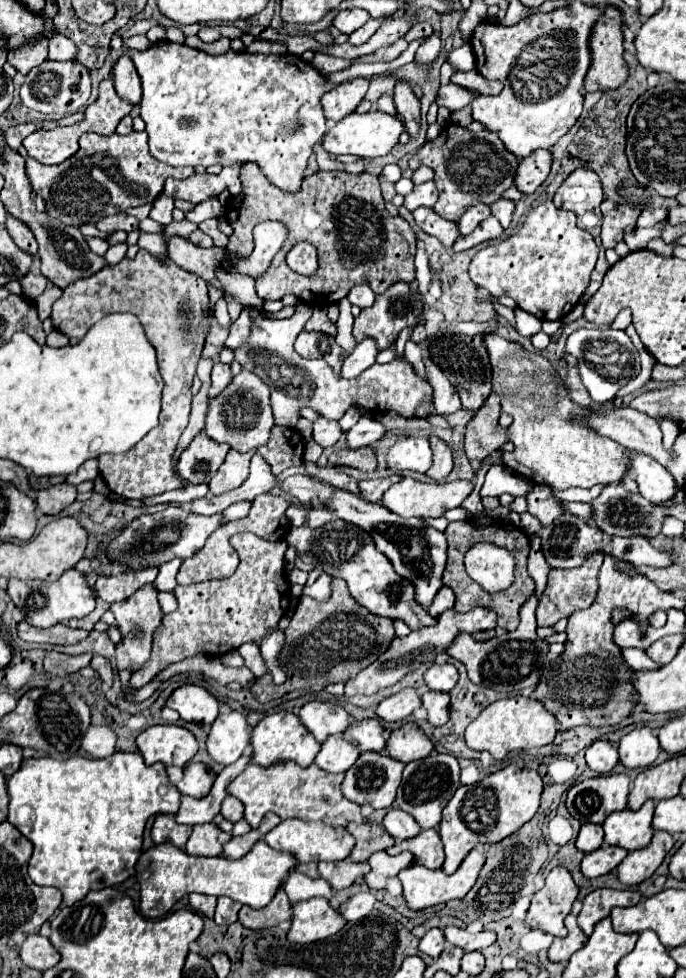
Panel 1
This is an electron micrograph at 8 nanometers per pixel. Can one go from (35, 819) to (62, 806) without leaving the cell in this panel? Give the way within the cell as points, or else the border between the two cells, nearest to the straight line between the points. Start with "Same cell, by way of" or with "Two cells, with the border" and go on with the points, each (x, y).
Same cell, by way of (45, 802)

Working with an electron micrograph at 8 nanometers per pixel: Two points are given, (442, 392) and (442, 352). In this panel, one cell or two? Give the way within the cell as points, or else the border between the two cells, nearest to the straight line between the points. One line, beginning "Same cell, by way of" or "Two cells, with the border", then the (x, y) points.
Two cells, with the border (429, 351), (432, 361), (441, 368), (442, 373), (445, 373), (445, 376), (449, 379), (450, 385), (453, 385), (453, 388), (457, 390), (462, 408)

